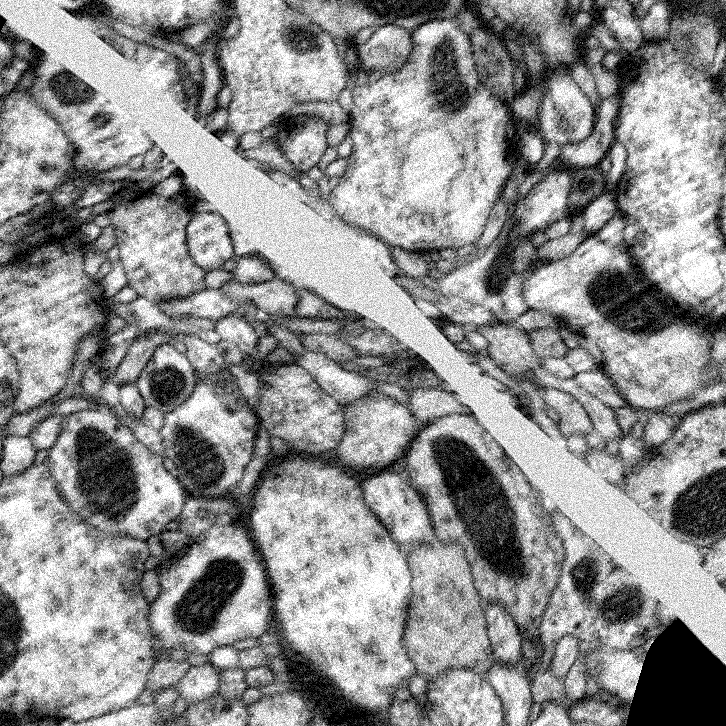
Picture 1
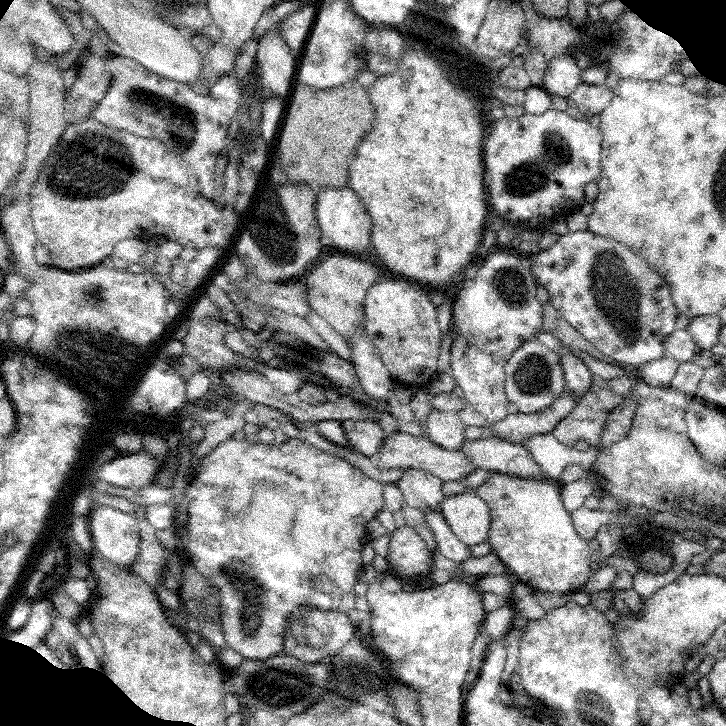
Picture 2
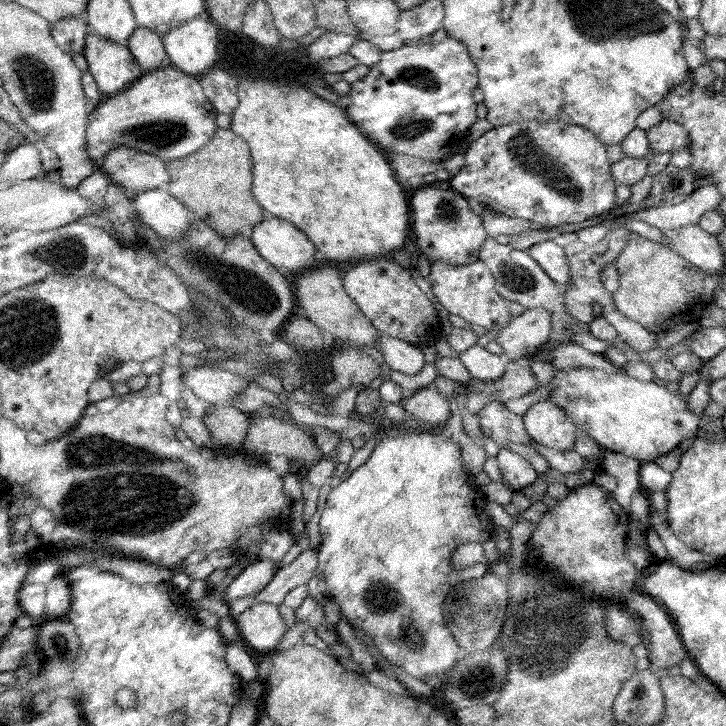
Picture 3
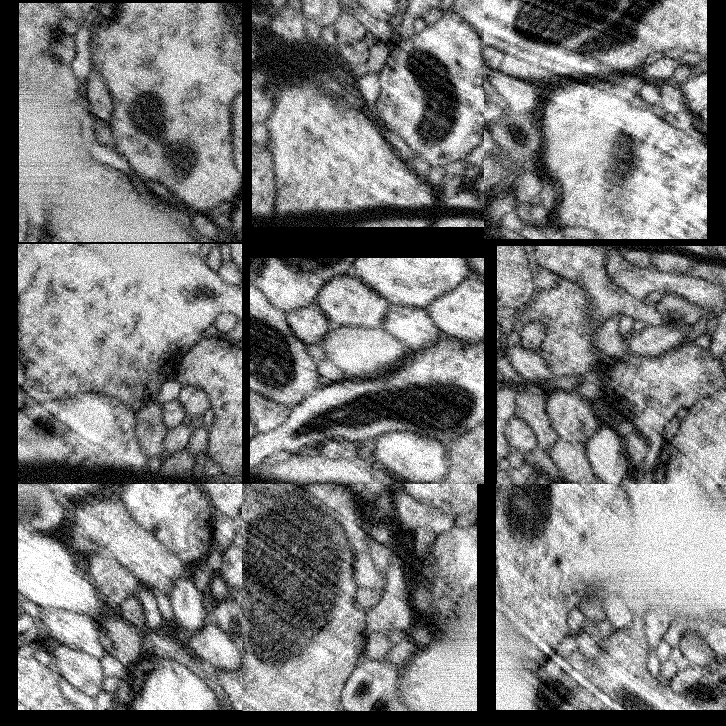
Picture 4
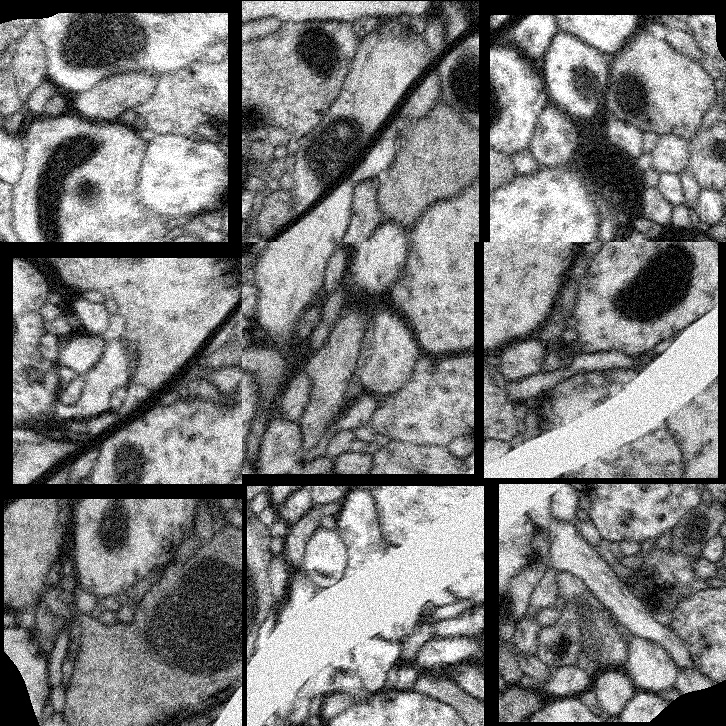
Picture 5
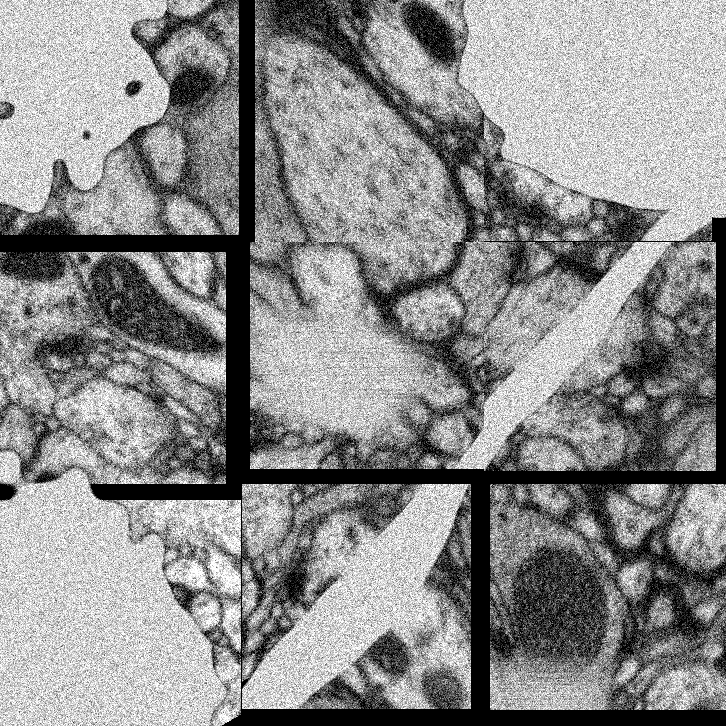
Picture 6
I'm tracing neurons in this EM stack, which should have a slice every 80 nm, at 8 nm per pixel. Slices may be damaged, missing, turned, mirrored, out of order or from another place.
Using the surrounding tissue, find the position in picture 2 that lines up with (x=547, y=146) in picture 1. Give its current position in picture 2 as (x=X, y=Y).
(x=138, y=512)

